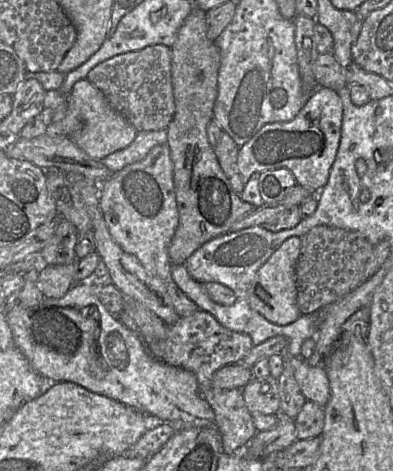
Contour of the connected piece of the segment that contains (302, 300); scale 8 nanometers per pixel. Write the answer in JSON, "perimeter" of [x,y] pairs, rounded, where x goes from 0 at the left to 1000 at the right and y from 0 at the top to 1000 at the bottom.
{"perimeter":[[[812,478],[763,503],[766,527],[753,561],[756,648],[768,669],[807,669],[860,641],[936,594],[929,569],[952,520],[919,495]]]}

